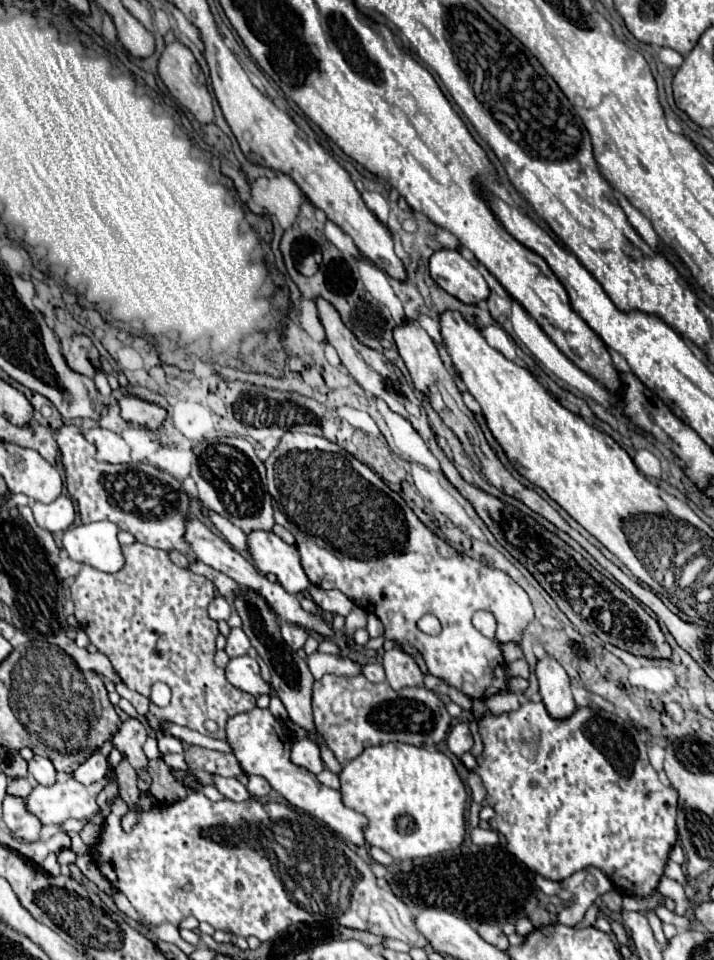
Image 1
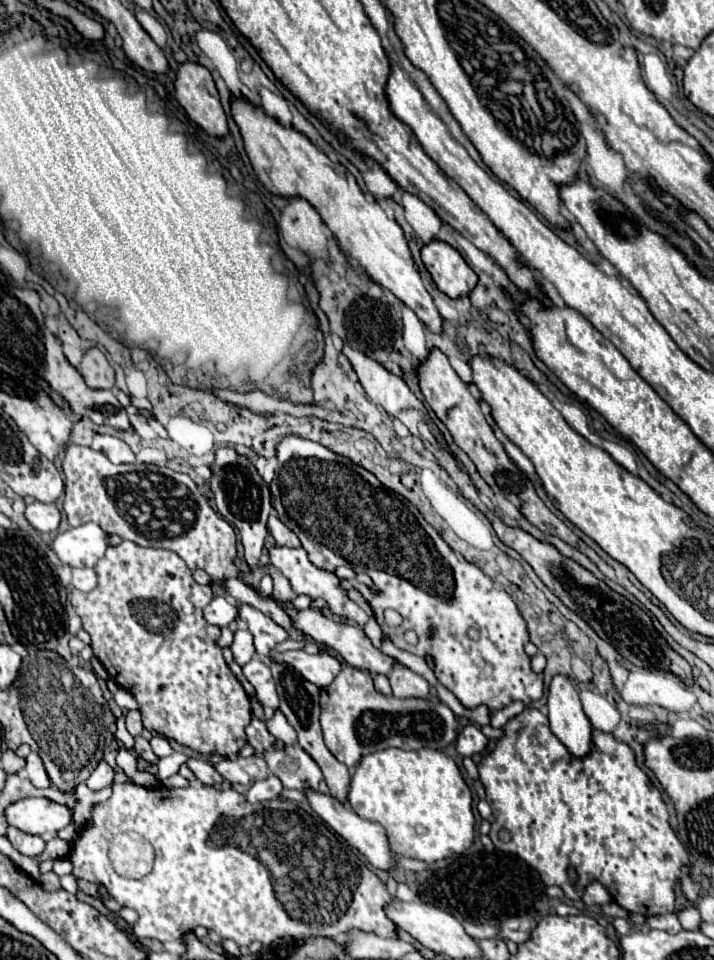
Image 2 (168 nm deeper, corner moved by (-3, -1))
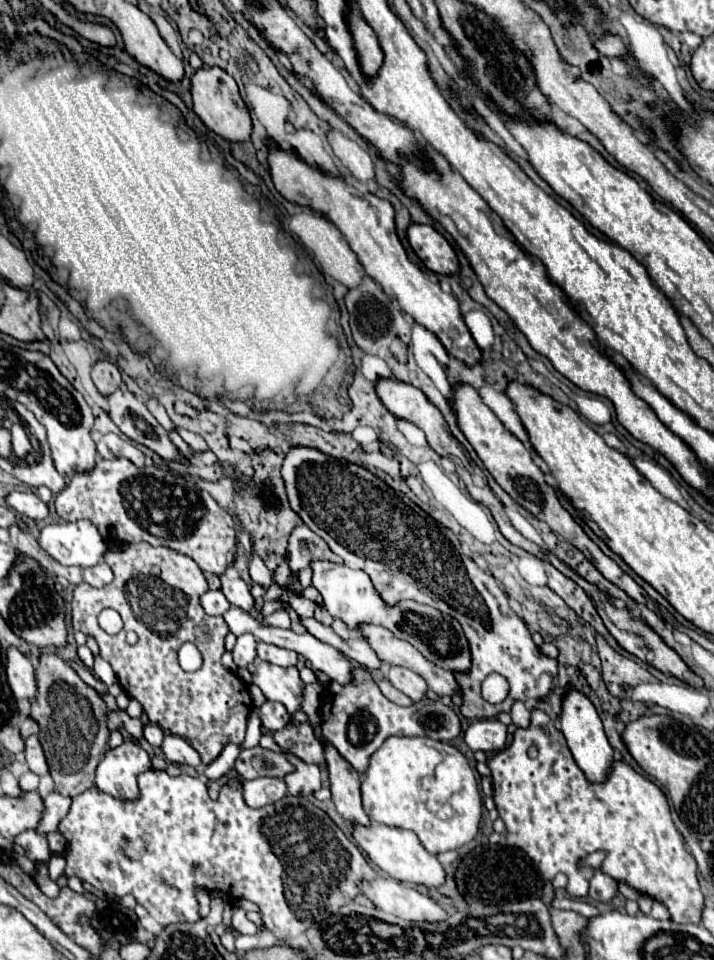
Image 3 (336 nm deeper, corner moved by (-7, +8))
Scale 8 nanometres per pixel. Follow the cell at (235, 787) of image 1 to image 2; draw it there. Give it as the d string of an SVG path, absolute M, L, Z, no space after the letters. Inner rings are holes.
M189 757L187 759L187 767L195 773L195 777L203 783L203 785L211 785L211 787L217 787L223 783L223 777L215 771L215 767L211 763L207 763L205 759L195 759L195 757Z

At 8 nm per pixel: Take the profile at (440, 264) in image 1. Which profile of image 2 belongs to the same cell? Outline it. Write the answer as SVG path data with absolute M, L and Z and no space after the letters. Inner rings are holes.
M433 239L421 247L421 259L437 289L453 299L469 295L477 285L477 275L465 263L461 253L439 239Z

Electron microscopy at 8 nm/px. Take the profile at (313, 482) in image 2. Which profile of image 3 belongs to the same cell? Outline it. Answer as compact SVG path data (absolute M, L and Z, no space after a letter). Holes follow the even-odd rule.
M301 444L291 446L283 462L281 476L285 482L291 508L317 536L321 536L327 542L331 552L343 558L343 562L349 568L359 568L369 574L377 594L387 606L397 606L401 600L415 600L421 604L429 604L441 610L443 614L449 614L461 624L471 650L471 668L467 672L455 672L455 680L463 692L463 706L461 706L463 716L471 720L495 718L499 710L509 712L515 700L521 702L539 700L551 692L553 680L557 676L557 662L541 654L541 650L531 640L529 628L509 606L509 598L501 590L499 582L491 574L483 572L471 558L467 558L461 552L461 544L449 528L441 524L437 526L437 522L431 520L413 500L407 498L405 502L403 496L391 490L383 480L373 476L367 468L351 464L341 458L333 458L321 452L319 448L301 446ZM491 672L499 672L501 676L505 676L511 686L509 696L505 702L501 702L501 706L493 706L481 698L481 682Z

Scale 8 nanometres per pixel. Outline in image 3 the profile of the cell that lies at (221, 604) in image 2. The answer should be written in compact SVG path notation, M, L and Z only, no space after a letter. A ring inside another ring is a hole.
M207 590L201 596L201 606L211 616L221 616L221 614L225 614L231 608L229 600L225 598L225 594L221 590Z

